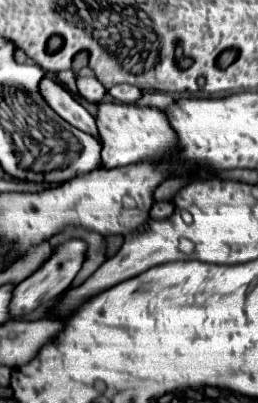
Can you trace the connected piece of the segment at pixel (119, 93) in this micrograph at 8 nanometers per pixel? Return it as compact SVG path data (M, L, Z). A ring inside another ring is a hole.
M119 84L119 86L115 86L115 98L117 100L125 100L125 102L139 100L141 98L141 90L131 86L131 84Z

